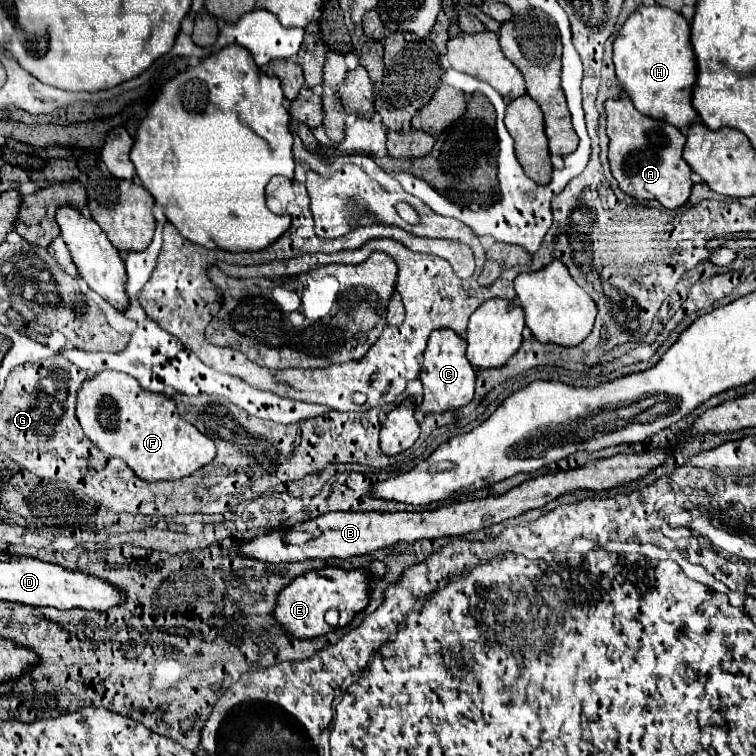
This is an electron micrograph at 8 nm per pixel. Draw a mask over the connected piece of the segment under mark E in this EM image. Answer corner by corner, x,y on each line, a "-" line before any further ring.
324,567
308,571
296,577
288,587
284,587
272,611
274,621
284,629
288,637
294,639
312,639
326,635
332,627
326,623
324,615
328,609
338,609
340,627
348,625
352,617
362,611
368,603
368,587
366,587
366,571
344,571
340,567

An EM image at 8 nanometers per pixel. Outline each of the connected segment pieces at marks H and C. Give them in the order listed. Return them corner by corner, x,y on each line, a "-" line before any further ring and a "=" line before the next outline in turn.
638,7
620,27
614,39
616,77
634,107
652,119
676,125
690,125
696,117
692,107
692,85
696,81
696,61
690,45
690,23
668,7
=
438,329
430,335
428,347
424,351
424,369
420,371
420,381
424,385
424,401
416,405
416,411
422,413
452,411
472,401
476,373
472,371
472,365
468,363
464,351
466,351
466,341
452,329

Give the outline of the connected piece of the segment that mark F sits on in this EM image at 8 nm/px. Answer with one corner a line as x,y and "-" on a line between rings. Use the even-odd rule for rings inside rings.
102,371
86,379
78,391
76,417
98,451
122,459
144,481
188,477
216,455
214,441
184,421
172,399
142,389
126,373

